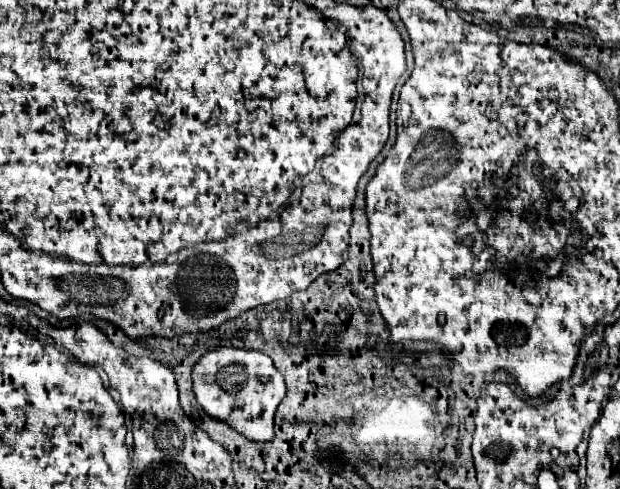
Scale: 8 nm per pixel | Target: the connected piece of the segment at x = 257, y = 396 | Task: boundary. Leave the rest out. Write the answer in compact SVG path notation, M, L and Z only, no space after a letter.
M219 348L207 352L193 366L193 392L207 416L229 424L251 442L265 444L275 438L275 410L287 388L281 372L263 352Z

